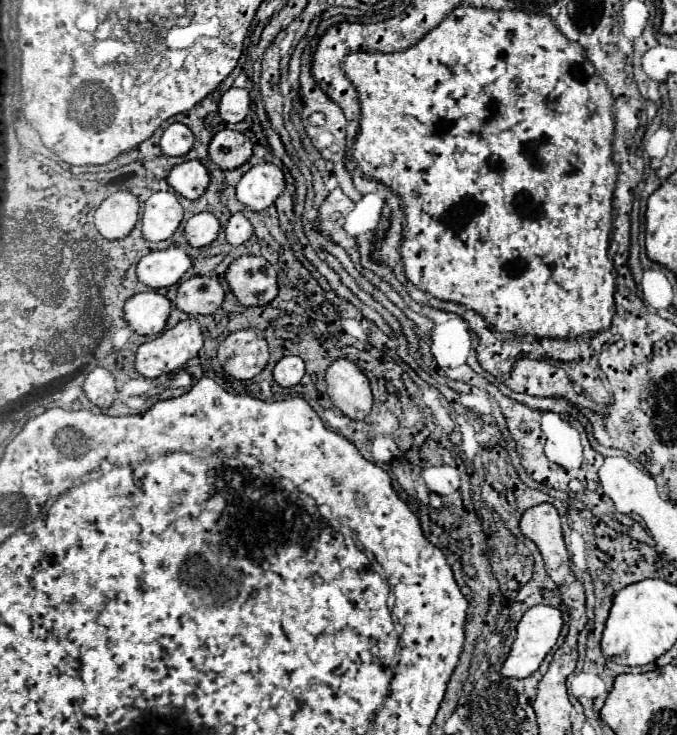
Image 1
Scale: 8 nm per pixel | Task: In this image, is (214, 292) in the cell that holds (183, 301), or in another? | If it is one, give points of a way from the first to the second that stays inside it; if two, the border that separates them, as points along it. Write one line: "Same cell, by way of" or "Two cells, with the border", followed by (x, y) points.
Same cell, by way of (198, 299)

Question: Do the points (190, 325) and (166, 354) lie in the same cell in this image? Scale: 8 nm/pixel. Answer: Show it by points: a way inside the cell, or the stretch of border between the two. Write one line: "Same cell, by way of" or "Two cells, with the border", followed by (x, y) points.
Same cell, by way of (182, 341)

